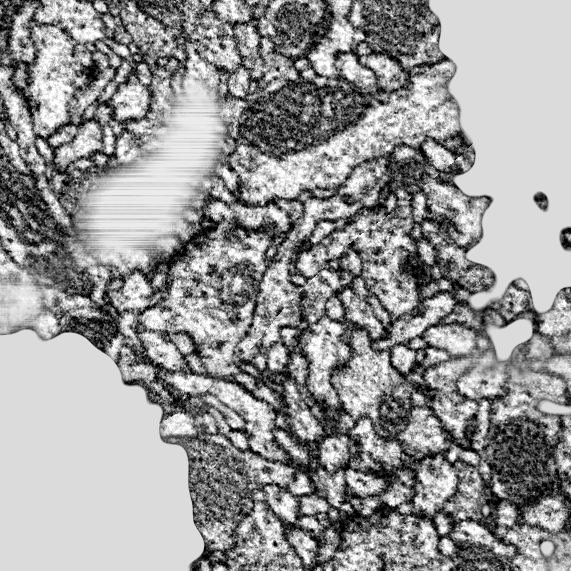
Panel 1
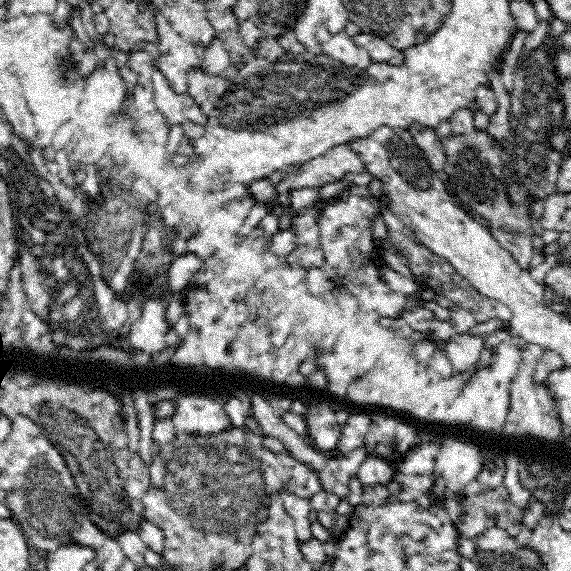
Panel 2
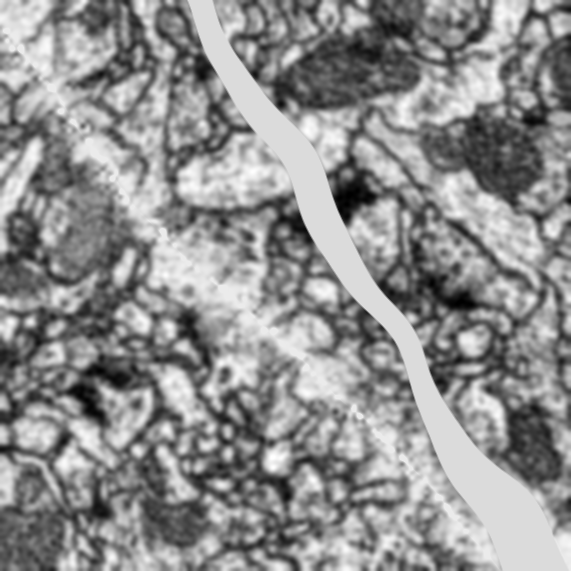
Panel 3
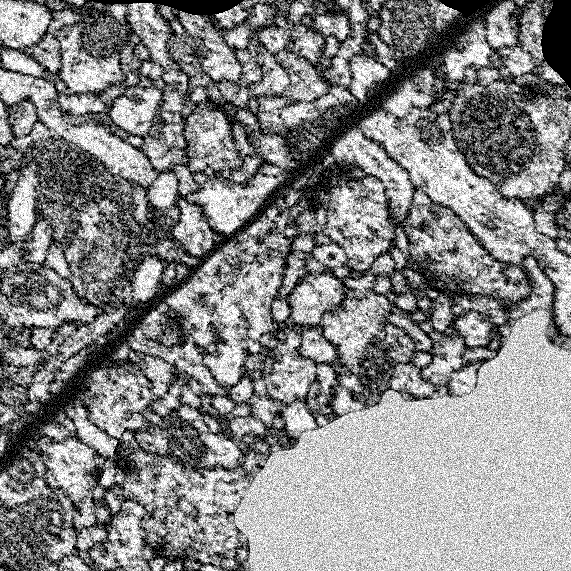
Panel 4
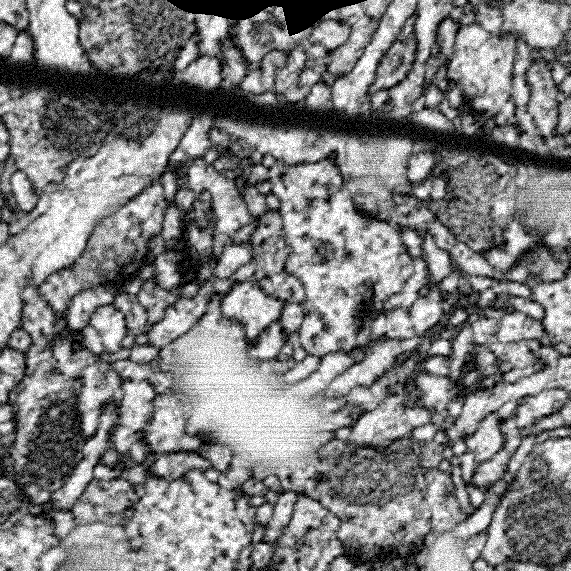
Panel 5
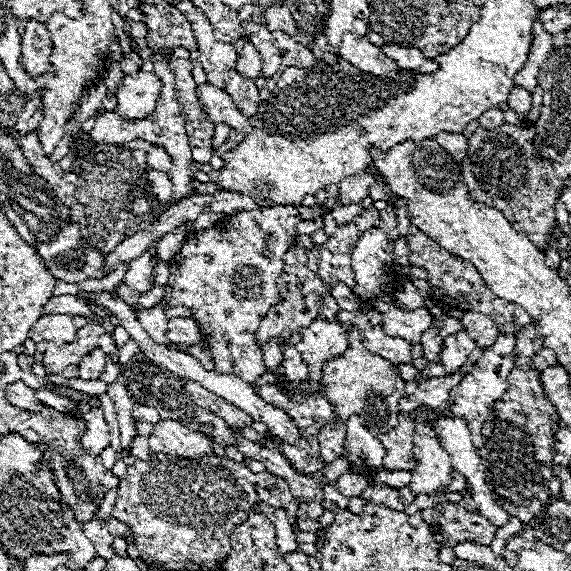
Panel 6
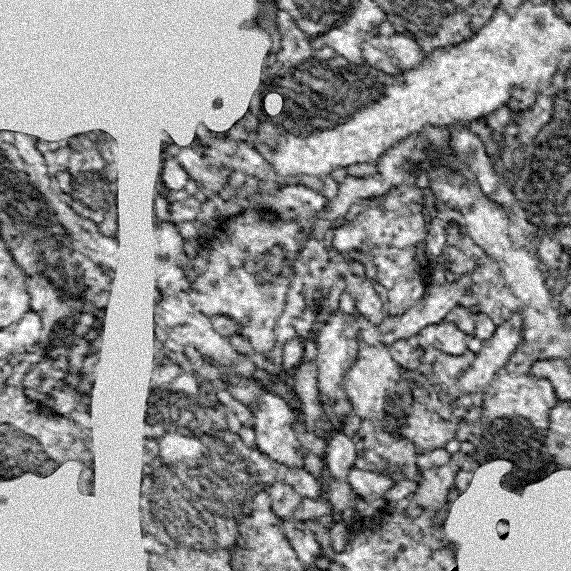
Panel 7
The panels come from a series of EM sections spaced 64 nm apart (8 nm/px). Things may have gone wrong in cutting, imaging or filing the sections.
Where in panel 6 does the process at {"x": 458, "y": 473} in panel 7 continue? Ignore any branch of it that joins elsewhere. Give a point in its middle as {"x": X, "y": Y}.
{"x": 455, "y": 524}

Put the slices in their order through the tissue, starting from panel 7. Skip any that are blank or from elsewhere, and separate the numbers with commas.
7, 1, 2, 6, 5, 3, 4

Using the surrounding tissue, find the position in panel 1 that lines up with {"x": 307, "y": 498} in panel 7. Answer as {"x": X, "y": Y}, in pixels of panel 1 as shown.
{"x": 303, "y": 495}

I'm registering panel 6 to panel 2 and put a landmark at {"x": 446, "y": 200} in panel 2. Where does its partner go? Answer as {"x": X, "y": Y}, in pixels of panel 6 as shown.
{"x": 468, "y": 198}

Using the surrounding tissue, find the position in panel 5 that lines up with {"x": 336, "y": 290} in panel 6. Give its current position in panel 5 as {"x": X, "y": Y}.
{"x": 235, "y": 257}

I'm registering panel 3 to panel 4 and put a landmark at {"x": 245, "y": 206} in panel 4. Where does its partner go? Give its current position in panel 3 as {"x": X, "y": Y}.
{"x": 212, "y": 180}

